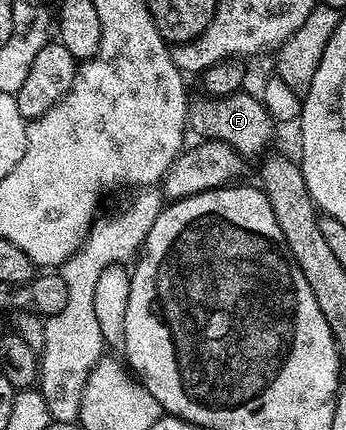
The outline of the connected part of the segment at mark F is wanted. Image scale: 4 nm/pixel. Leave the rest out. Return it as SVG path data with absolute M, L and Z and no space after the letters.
M246 92L222 94L220 96L200 96L189 102L187 126L190 131L198 134L198 139L221 141L229 145L245 160L264 155L270 149L269 141L273 138L275 121L260 97L253 98Z

